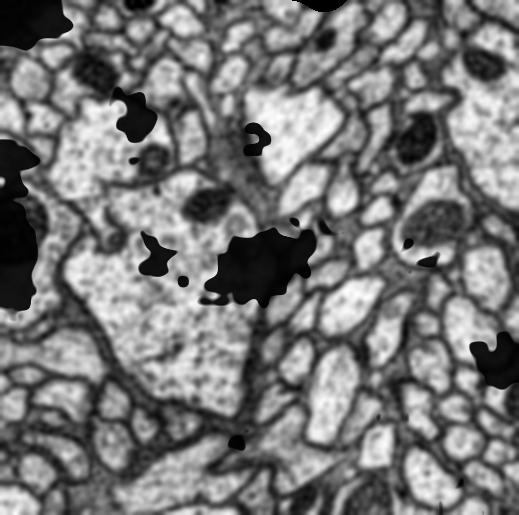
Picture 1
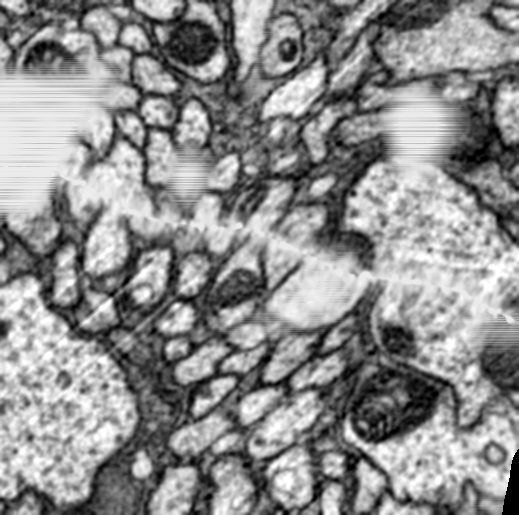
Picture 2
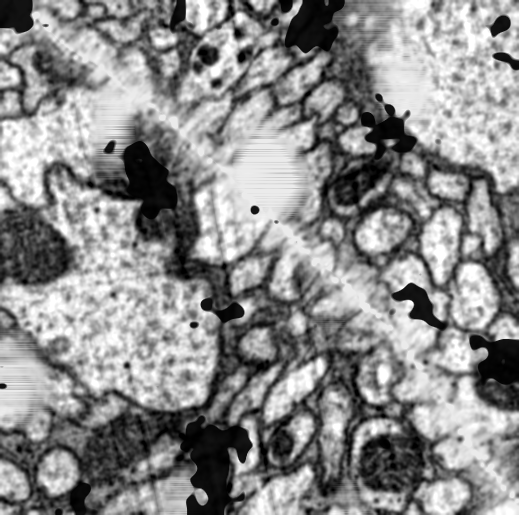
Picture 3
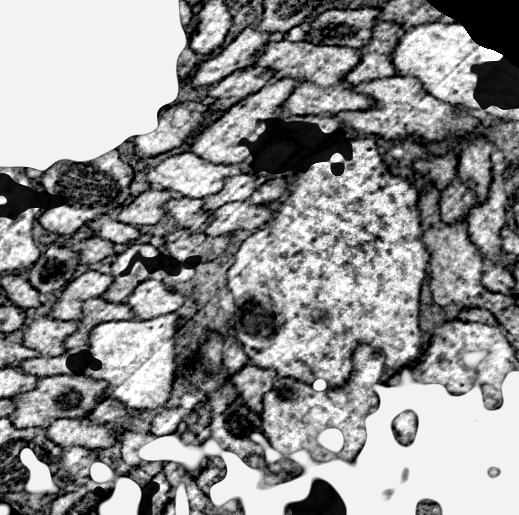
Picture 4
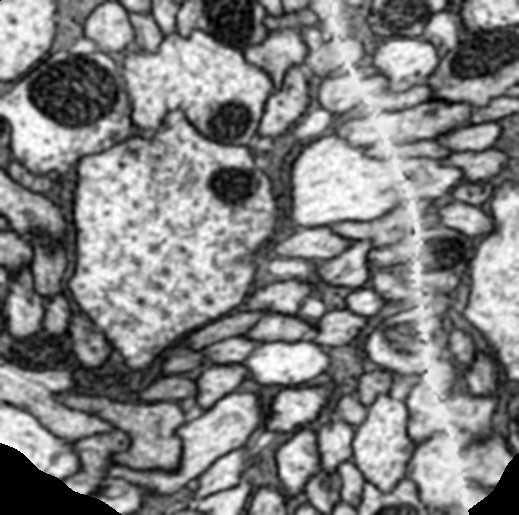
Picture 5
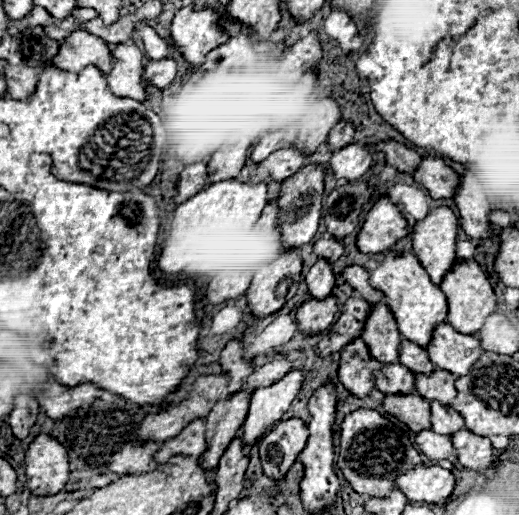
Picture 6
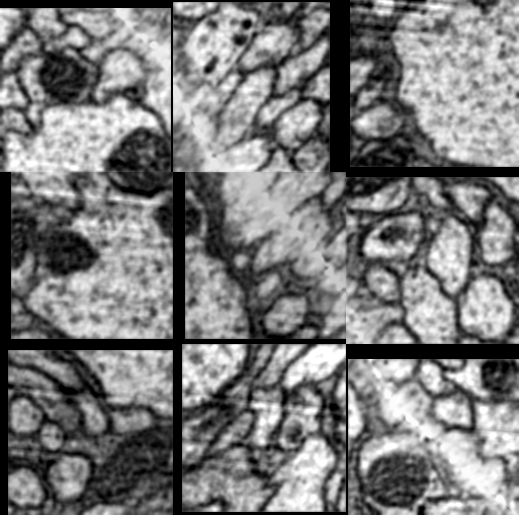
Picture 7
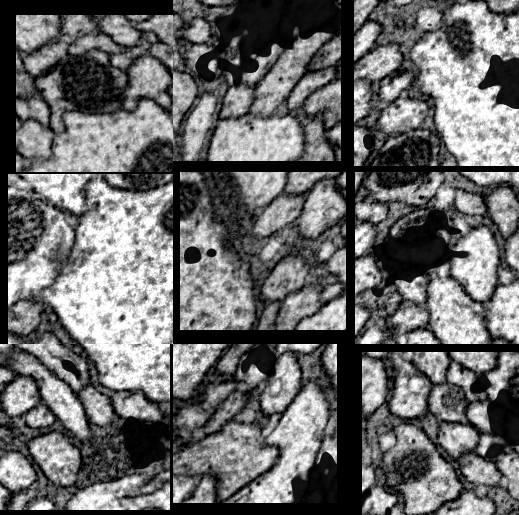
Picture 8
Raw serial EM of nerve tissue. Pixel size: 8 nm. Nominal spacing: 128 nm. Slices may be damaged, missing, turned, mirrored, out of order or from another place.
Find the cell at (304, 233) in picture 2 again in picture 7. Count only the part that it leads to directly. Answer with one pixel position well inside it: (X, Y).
(274, 252)

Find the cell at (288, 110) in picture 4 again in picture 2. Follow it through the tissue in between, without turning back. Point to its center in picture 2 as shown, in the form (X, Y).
(431, 30)

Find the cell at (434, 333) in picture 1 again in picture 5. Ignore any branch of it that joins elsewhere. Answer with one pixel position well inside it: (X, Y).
(354, 414)

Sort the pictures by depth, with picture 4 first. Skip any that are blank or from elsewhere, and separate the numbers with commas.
4, 1, 5, 8, 7, 3, 6, 2

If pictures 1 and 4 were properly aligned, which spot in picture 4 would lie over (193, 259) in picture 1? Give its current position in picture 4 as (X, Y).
(315, 294)

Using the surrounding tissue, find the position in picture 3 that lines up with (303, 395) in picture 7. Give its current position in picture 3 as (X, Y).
(295, 399)

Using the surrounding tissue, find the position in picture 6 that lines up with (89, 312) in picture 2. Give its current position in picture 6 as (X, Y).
(422, 162)

